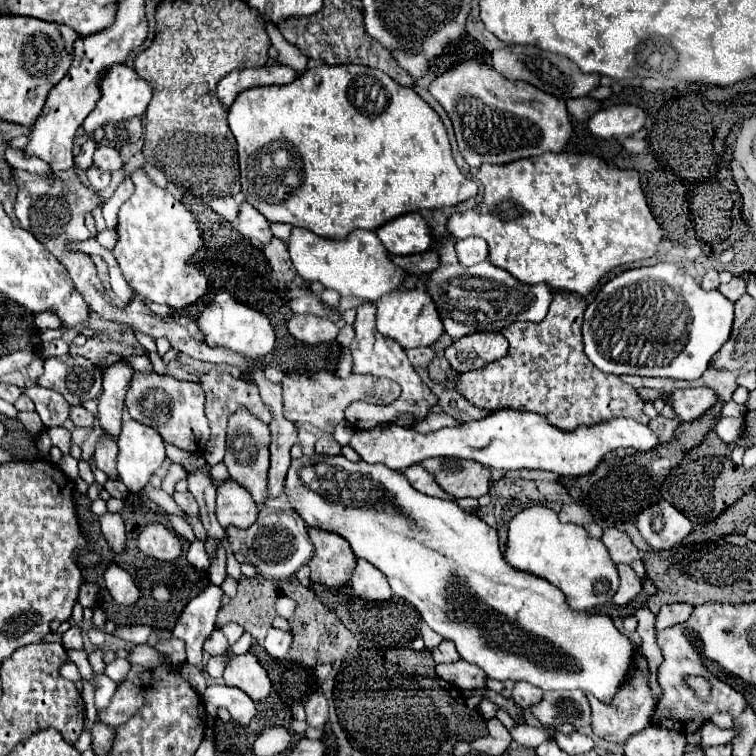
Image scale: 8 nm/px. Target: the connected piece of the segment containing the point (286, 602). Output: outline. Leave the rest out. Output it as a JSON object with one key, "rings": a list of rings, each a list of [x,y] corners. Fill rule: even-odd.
{"rings":[[[279,596],[276,601],[276,611],[279,616],[290,620],[295,616],[296,604],[286,596]]]}

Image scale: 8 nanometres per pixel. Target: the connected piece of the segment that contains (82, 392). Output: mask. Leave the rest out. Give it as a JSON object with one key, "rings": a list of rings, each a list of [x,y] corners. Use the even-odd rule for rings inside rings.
{"rings":[[[52,356],[44,360],[44,374],[38,384],[60,392],[74,406],[102,392],[102,370],[84,356]]]}

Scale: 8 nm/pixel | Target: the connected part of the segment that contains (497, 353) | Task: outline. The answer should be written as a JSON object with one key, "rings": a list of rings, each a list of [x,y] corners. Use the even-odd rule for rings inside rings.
{"rings":[[[476,332],[456,340],[446,348],[444,356],[456,372],[470,372],[504,358],[508,342],[500,332]]]}

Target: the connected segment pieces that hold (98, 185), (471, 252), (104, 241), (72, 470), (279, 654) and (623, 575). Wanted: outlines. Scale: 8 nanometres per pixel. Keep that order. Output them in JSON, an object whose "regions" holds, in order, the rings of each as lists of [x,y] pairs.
{"regions":[[[[88,168],[88,180],[94,186],[94,190],[100,192],[110,184],[110,174],[102,174],[98,172],[98,168]]],[[[482,238],[458,240],[456,242],[456,254],[458,254],[458,262],[462,266],[472,266],[472,264],[484,262],[484,260],[488,260],[486,240],[482,240]]],[[[105,229],[97,234],[96,239],[105,249],[113,250],[117,240],[117,234],[115,229]]],[[[69,454],[63,455],[60,462],[58,462],[58,467],[72,480],[79,477],[78,461]]],[[[270,628],[268,636],[264,638],[264,648],[272,658],[286,658],[290,646],[294,642],[294,632],[292,630],[278,630],[278,628]]],[[[626,564],[618,566],[618,576],[620,576],[620,588],[612,600],[614,604],[628,604],[642,590],[642,582],[636,576],[636,572]]]]}

